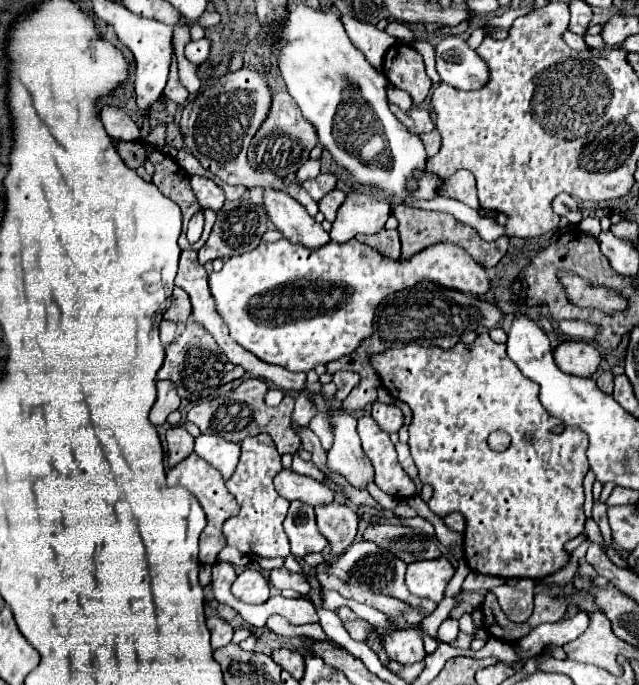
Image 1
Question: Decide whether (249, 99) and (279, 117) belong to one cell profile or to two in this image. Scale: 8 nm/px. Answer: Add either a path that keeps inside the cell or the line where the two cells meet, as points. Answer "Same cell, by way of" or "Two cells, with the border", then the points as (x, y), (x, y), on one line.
Two cells, with the border (273, 93), (270, 115), (258, 130), (248, 148), (248, 164), (256, 170), (274, 172), (274, 174), (278, 174), (284, 180), (295, 181)

